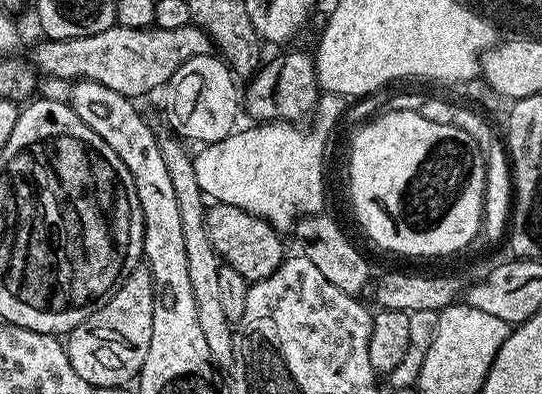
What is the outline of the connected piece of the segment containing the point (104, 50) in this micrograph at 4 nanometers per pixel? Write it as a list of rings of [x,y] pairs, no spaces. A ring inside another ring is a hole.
[[[115,24],[104,32],[96,32],[96,36],[42,40],[34,50],[34,62],[43,70],[43,75],[51,78],[96,80],[96,84],[104,84],[104,88],[112,88],[112,92],[120,92],[126,98],[138,100],[141,94],[161,91],[173,78],[176,68],[184,64],[184,60],[192,60],[192,56],[204,56],[211,50],[210,37],[193,24],[171,30],[137,30]]]

